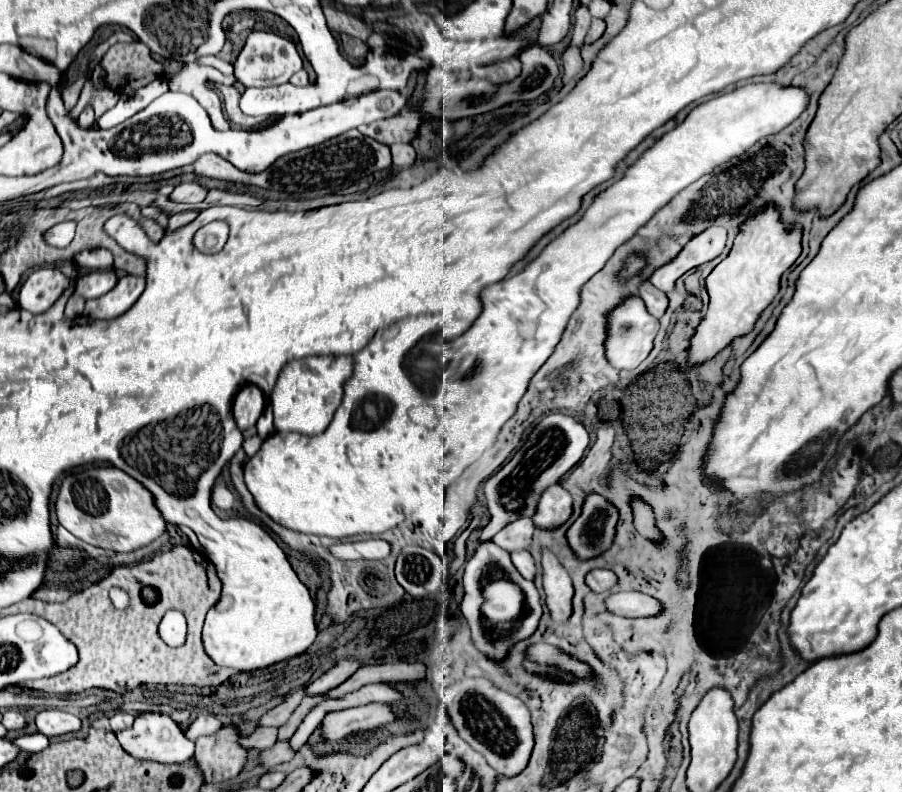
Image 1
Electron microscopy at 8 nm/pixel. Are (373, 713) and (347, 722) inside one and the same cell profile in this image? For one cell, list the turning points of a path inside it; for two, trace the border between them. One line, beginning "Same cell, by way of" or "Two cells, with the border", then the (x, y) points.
Same cell, by way of (346, 720)

